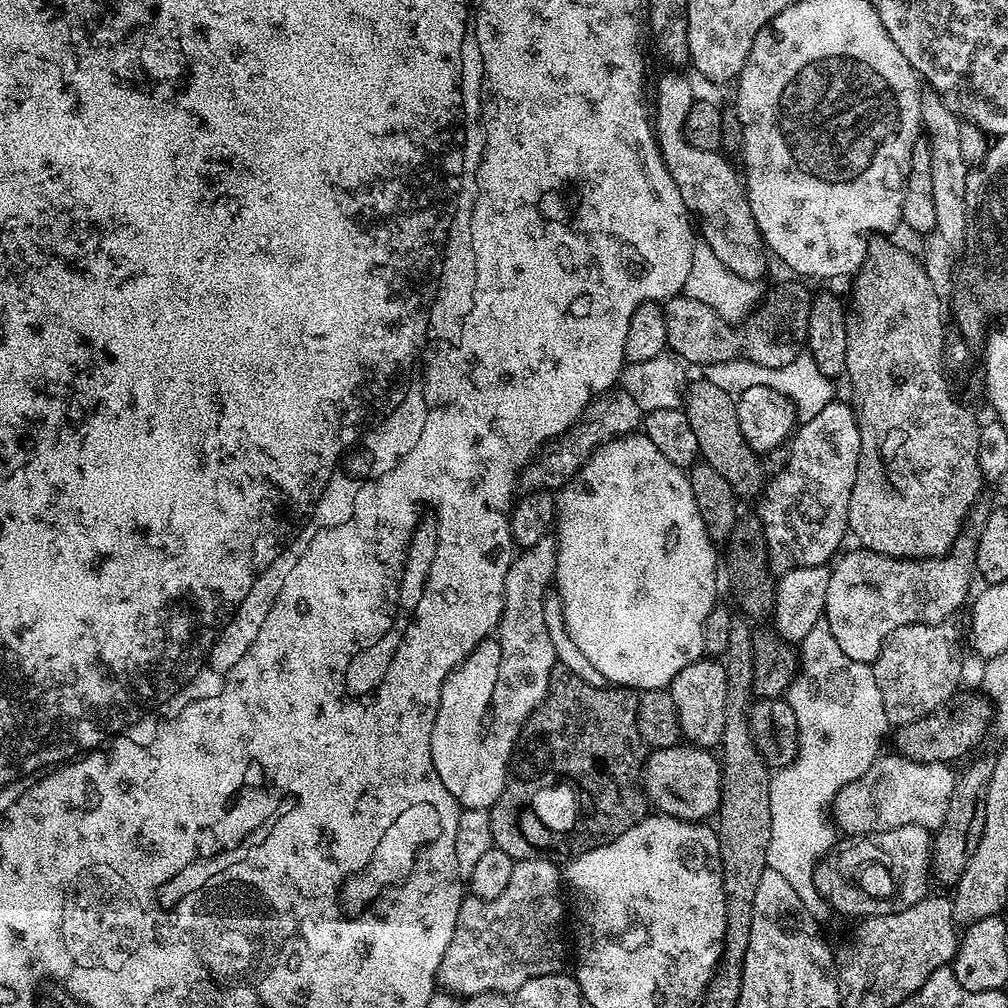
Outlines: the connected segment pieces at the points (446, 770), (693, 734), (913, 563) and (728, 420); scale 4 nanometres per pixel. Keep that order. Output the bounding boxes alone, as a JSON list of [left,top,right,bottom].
[[430,639,501,797],[670,658,726,749],[823,534,977,665],[682,378,766,498]]

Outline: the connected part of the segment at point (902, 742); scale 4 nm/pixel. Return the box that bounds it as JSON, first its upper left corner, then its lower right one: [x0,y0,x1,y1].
[895,692,993,765]

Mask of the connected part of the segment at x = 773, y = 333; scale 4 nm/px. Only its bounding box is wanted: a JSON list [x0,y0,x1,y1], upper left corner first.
[664,281,811,368]

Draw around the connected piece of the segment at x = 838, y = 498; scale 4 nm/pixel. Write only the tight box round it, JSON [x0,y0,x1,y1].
[758,398,861,578]

